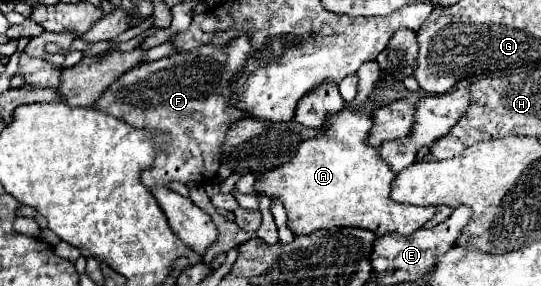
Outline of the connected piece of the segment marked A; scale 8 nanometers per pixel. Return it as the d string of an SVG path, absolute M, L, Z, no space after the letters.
M344 107L342 111L328 115L324 119L322 135L302 141L296 155L288 163L264 173L254 183L256 195L278 199L284 205L288 213L288 229L294 235L310 235L312 231L332 229L332 227L360 227L360 229L368 229L376 233L378 237L386 233L400 233L400 235L414 233L428 219L432 219L432 215L436 213L436 207L414 207L414 205L404 205L390 199L390 185L396 175L380 159L378 149L366 143L370 129L372 129L372 117L360 109Z

